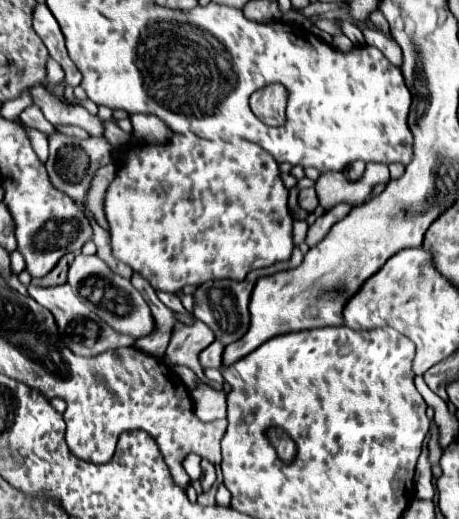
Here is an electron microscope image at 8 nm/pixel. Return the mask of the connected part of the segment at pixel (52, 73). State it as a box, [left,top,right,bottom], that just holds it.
[47,59,63,85]

